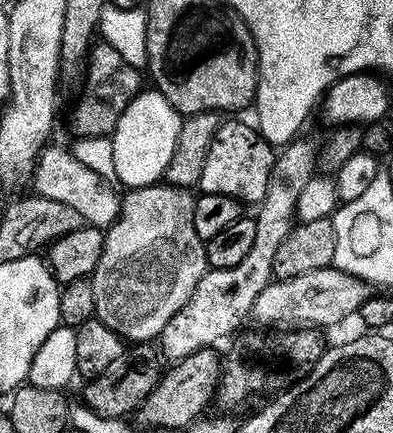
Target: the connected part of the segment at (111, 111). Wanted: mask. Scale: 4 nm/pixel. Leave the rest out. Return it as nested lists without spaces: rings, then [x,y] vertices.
[[[105,41],[95,43],[88,57],[84,70],[84,90],[72,110],[70,124],[77,137],[107,137],[112,134],[118,119],[124,110],[131,107],[136,96],[143,89],[143,73],[137,68],[124,62],[122,56],[112,45]]]

